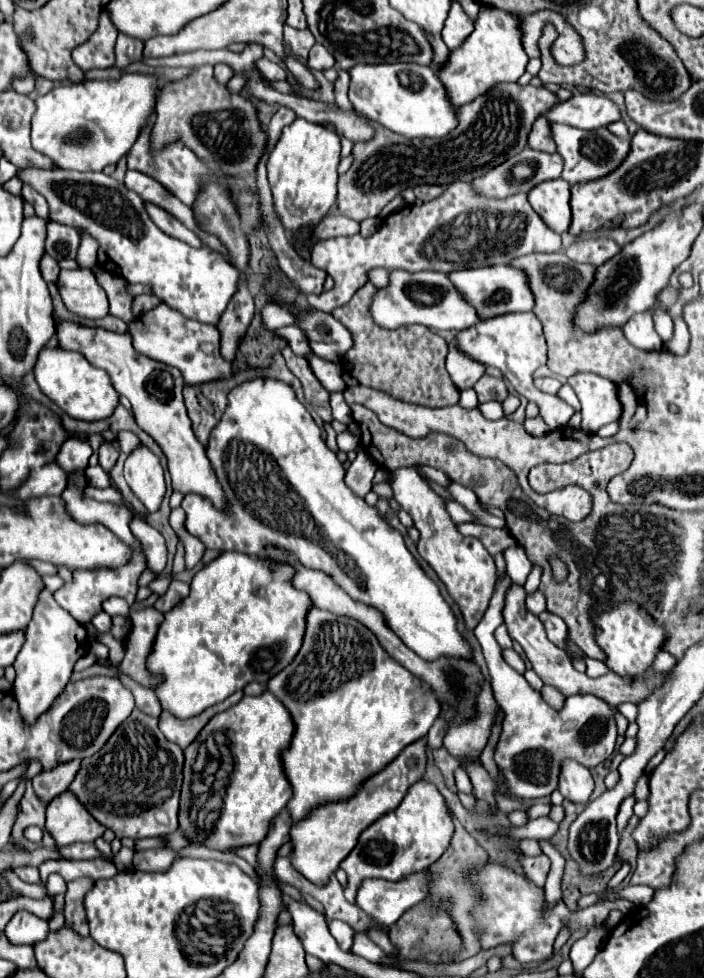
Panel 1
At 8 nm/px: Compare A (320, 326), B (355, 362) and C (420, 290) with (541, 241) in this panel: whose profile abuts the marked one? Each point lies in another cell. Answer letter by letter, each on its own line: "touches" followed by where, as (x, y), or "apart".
A: touches (320, 310)
B: touches (350, 299)
C: touches (419, 271)

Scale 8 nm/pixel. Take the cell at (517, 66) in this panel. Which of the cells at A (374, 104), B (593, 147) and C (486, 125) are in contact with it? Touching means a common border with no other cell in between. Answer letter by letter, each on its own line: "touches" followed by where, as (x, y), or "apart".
A: touches (445, 90)
B: apart
C: touches (486, 92)

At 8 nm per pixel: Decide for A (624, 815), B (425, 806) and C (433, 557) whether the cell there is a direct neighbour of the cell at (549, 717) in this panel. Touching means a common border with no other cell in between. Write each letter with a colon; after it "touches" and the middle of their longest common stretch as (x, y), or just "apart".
A: apart
B: apart
C: touches (487, 604)

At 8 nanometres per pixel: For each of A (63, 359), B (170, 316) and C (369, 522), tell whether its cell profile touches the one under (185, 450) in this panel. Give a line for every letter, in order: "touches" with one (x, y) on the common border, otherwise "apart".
A: touches (92, 366)
B: touches (154, 359)
C: touches (220, 486)

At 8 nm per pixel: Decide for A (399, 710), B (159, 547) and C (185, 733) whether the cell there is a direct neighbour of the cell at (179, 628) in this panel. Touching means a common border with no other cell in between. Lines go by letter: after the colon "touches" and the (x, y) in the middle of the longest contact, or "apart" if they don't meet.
A: touches (297, 652)
B: apart
C: touches (203, 710)

